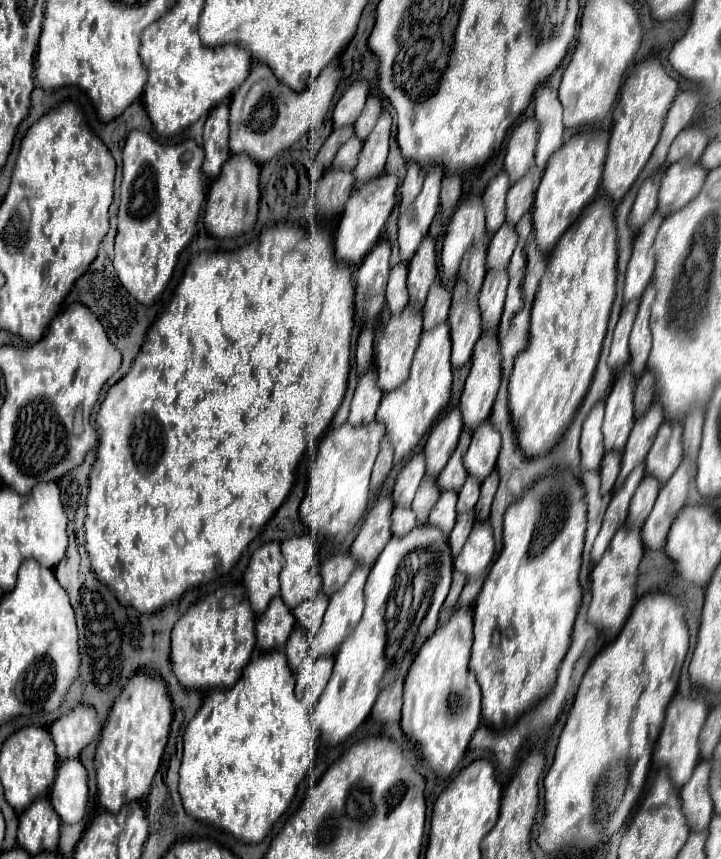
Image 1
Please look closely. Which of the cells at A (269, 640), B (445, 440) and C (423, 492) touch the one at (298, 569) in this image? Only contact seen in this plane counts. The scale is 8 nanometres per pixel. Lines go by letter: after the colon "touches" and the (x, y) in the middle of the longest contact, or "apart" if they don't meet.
A: touches (285, 602)
B: apart
C: apart

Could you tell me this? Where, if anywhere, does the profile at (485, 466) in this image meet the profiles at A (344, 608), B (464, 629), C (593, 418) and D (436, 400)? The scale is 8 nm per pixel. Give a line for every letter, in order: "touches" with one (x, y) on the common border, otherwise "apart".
A: apart
B: apart
C: apart
D: apart

